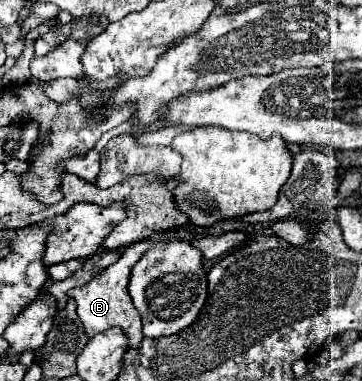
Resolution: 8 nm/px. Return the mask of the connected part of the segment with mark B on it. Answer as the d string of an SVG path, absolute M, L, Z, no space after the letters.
M169 231L160 235L153 235L151 241L143 241L137 245L131 245L123 251L123 255L119 257L117 263L109 265L107 269L103 269L97 277L93 277L89 283L85 283L83 287L75 287L69 291L69 297L73 297L77 301L77 315L85 327L87 337L95 337L97 333L103 333L111 327L119 327L127 339L129 339L129 347L139 347L139 343L143 341L143 333L141 333L141 317L139 313L133 309L133 303L129 301L129 293L127 293L127 281L129 281L129 273L131 267L137 263L137 259L145 253L145 249L151 249L157 242L168 242L172 239L184 239L191 241L192 237L185 231Z

